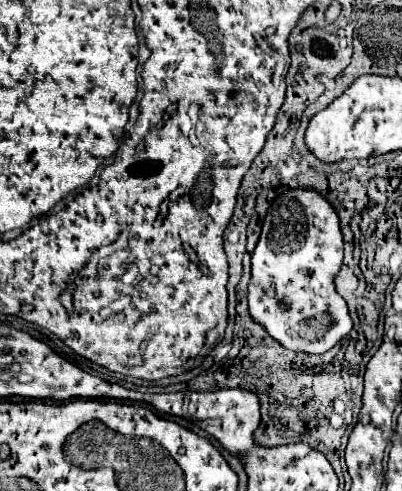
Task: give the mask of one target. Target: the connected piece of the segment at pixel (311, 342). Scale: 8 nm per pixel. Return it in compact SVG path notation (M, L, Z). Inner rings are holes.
M317 191L281 193L263 219L263 231L253 251L247 293L249 315L265 331L287 333L289 351L311 355L327 353L353 327L347 303L335 289L341 263L343 235L331 203ZM323 295L327 297L321 299Z

